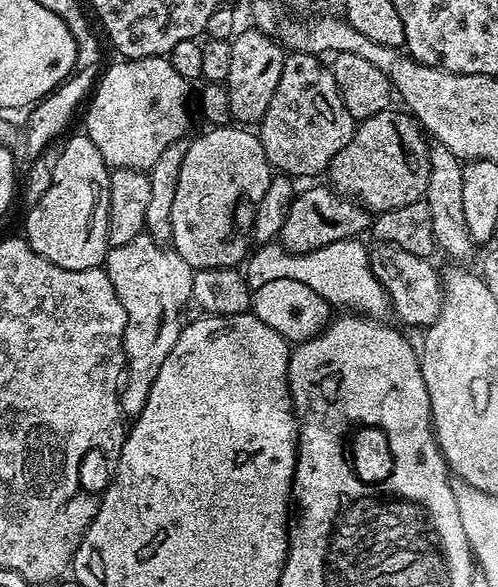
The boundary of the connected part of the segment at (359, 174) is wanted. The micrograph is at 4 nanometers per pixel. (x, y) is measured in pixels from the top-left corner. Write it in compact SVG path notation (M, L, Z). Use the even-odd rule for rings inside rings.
M383 109L378 111L378 115L370 115L359 122L350 143L334 155L326 170L331 188L355 199L376 215L419 202L428 182L429 142L416 118L407 111L397 109Z

